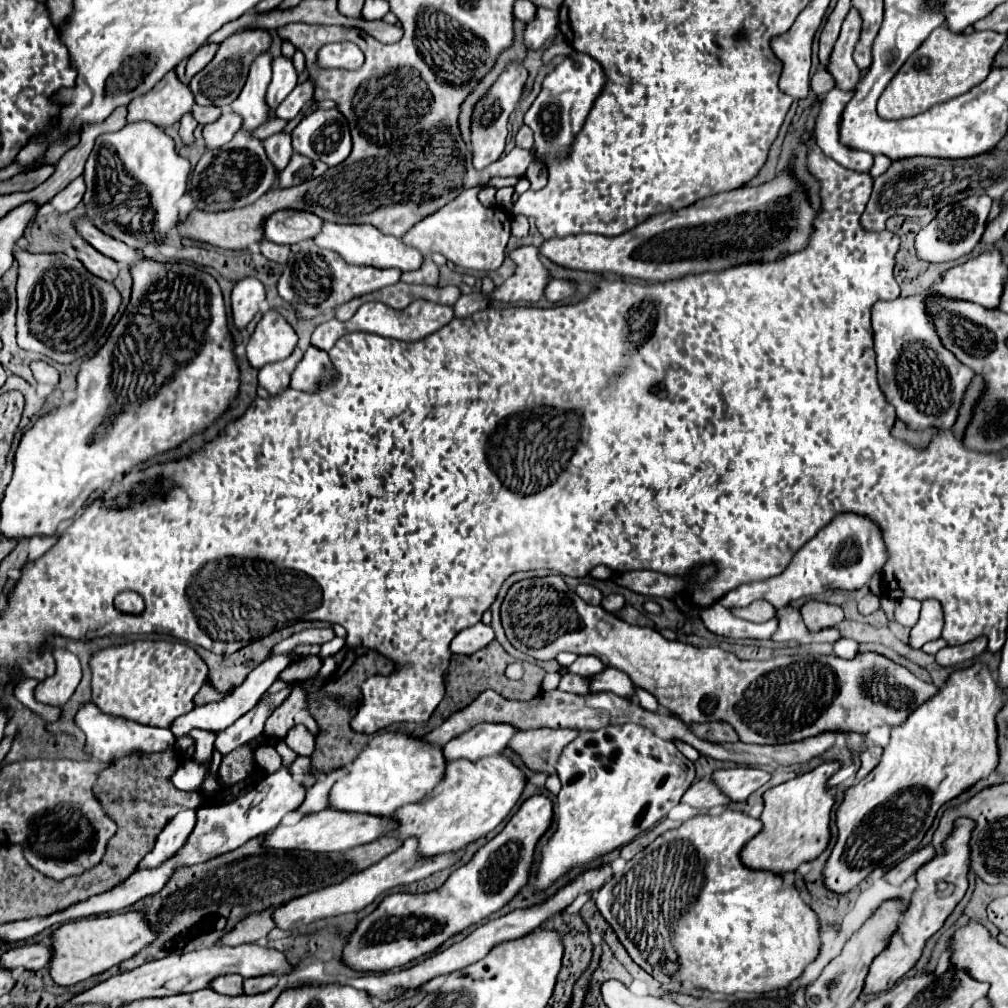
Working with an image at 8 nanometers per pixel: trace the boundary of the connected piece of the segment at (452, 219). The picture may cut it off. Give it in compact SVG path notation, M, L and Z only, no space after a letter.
M477 187L465 189L461 195L457 195L453 201L449 201L439 211L431 213L423 221L419 221L409 233L403 235L403 243L409 247L419 249L425 257L439 251L449 261L453 261L457 267L465 271L495 271L501 267L505 259L505 247L511 237L511 215L495 205L495 207L483 207L477 199Z

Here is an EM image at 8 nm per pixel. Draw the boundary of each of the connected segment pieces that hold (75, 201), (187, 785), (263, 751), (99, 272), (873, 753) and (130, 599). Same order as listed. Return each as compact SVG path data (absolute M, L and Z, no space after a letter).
M77 177L73 183L69 183L63 191L59 191L59 193L51 199L51 205L55 207L55 211L67 213L67 211L75 209L75 207L81 203L83 193L85 193L83 177Z
M185 761L179 765L179 769L171 775L171 783L177 785L183 791L199 791L199 785L203 781L205 769L193 761Z
M259 746L254 751L255 762L266 774L274 773L281 767L281 758L274 747Z
M87 241L81 243L81 247L75 247L75 253L77 253L77 259L97 277L105 279L105 281L113 281L119 273L119 263L109 259L107 255L95 251Z
M869 745L869 747L861 753L861 767L859 767L859 771L857 771L857 777L859 777L859 779L863 779L865 775L869 775L869 773L877 767L877 763L879 763L879 759L881 759L881 753L883 753L883 749L881 749L879 745Z
M123 591L121 595L117 595L117 607L121 607L121 611L125 613L141 613L145 609L143 599L131 591Z

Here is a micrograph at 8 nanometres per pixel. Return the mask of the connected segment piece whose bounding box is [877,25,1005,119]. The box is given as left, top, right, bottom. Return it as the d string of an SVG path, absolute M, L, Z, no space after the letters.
M945 25L937 27L885 87L877 103L879 117L883 119L913 117L937 103L967 93L989 75L993 57L997 55L1003 43L1005 43L1003 33L975 31L971 35L953 35L947 31Z

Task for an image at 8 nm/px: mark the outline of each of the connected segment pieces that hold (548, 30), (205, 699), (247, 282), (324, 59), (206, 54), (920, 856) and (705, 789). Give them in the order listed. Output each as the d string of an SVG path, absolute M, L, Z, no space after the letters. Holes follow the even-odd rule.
M539 9L537 17L527 23L525 29L525 45L529 49L541 49L545 45L545 41L556 36L559 33L559 17L558 10Z
M207 679L205 683L203 683L203 687L201 687L201 691L195 695L195 705L205 705L205 703L209 703L209 701L217 701L221 697L221 691L217 691L213 685L211 685L211 681Z
M255 277L241 279L231 291L231 309L233 323L237 329L243 329L259 311L259 305L265 301L265 287Z
M329 43L317 53L319 69L347 69L355 71L363 65L363 51L355 43Z
M203 43L189 59L187 59L187 77L193 77L195 73L199 73L215 55L217 51L217 43Z
M923 847L923 849L913 851L907 859L903 859L903 861L905 861L905 869L903 869L903 861L897 863L897 865L891 869L891 871L895 871L895 877L891 875L887 881L889 881L891 885L901 885L911 873L915 873L921 865L925 865L933 855L935 855L935 849L933 849L933 847ZM897 871L901 871L901 873L897 873Z
M703 777L687 787L687 791L681 797L681 803L687 803L695 809L713 809L713 807L727 805L729 799L709 779Z

